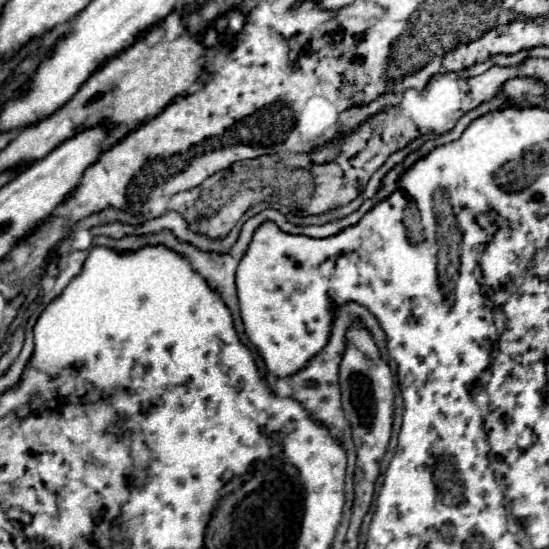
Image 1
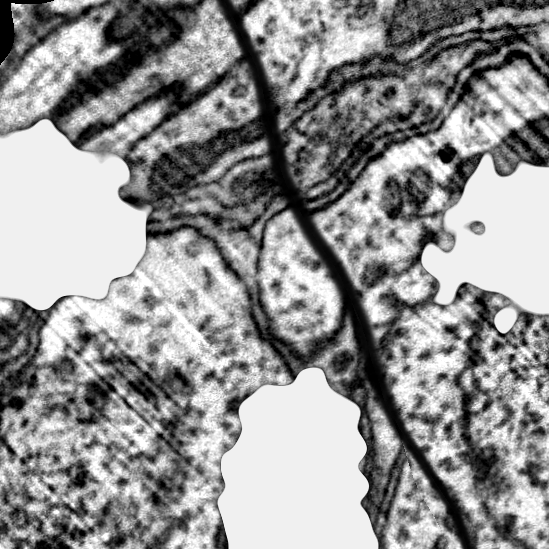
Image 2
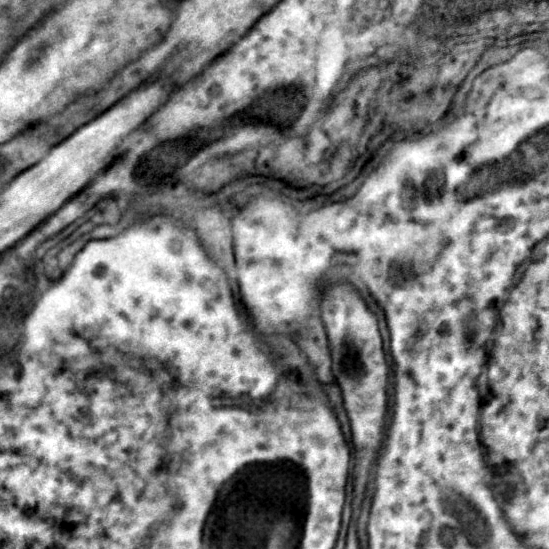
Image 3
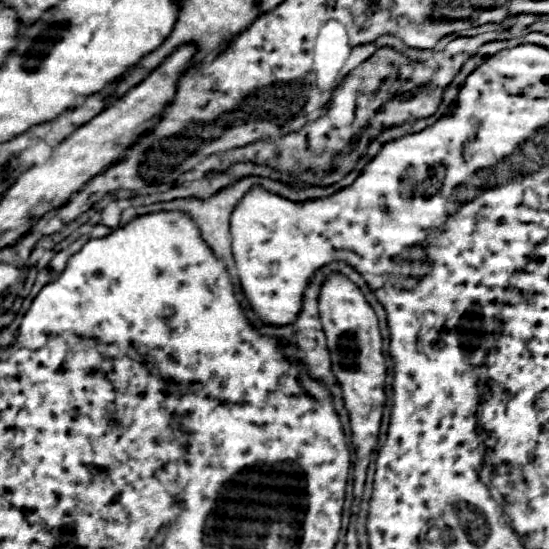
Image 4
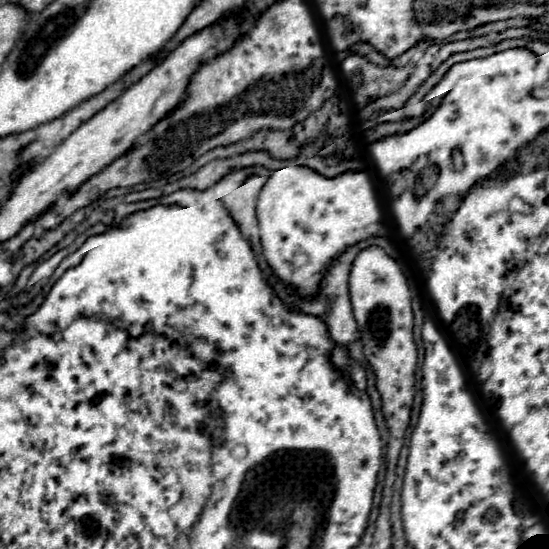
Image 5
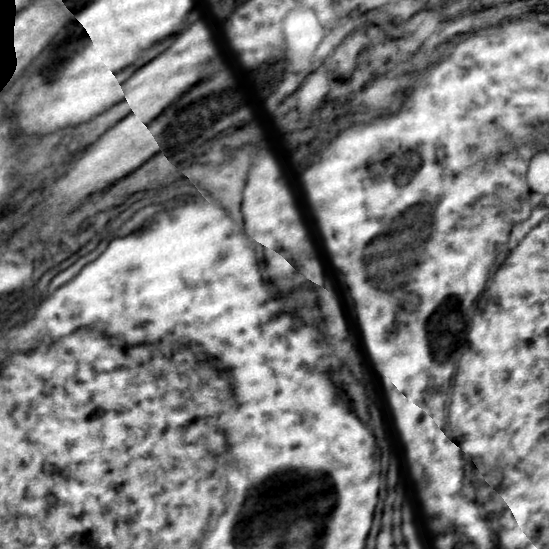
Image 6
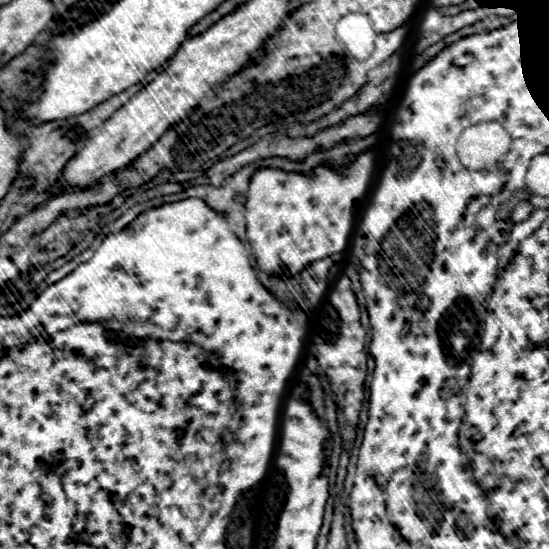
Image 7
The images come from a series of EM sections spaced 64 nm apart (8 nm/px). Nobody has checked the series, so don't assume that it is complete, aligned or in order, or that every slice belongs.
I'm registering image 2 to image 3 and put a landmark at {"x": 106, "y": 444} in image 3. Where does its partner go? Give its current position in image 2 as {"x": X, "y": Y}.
{"x": 120, "y": 449}

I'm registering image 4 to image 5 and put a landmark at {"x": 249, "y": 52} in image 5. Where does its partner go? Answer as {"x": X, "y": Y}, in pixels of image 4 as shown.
{"x": 242, "y": 57}

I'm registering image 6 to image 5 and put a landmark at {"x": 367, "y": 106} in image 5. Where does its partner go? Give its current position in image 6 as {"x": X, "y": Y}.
{"x": 375, "y": 86}

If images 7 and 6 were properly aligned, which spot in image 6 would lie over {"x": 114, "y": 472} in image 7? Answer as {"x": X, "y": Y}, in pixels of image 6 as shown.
{"x": 120, "y": 473}

